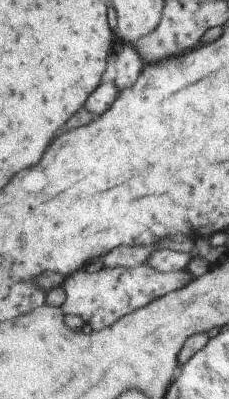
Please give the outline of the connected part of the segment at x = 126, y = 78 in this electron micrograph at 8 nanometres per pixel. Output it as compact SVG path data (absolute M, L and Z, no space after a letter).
M119 42L117 57L114 60L115 78L113 80L116 89L132 87L145 68L145 61L139 51L132 44Z

